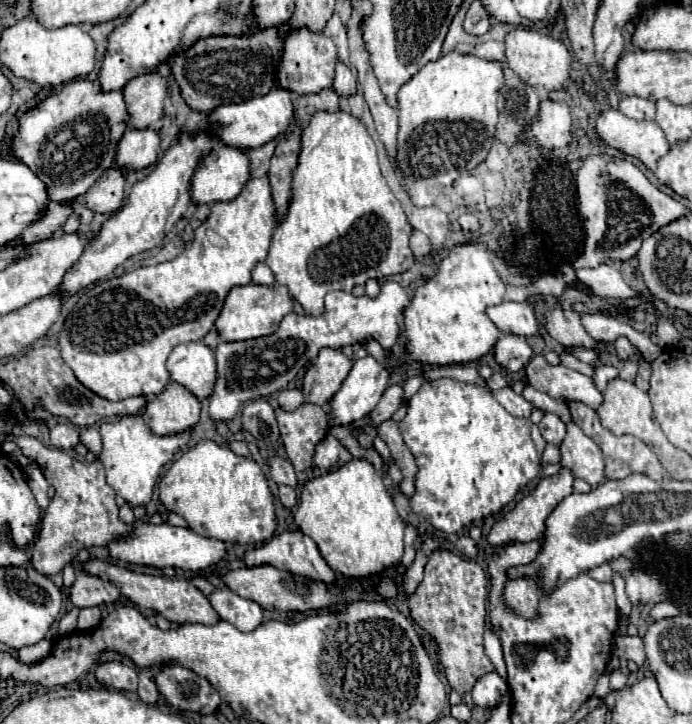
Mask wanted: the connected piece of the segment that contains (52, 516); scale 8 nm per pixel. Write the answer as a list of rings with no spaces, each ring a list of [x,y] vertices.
[[[10,435],[8,439],[16,441],[24,455],[32,457],[36,463],[40,463],[44,467],[46,481],[56,489],[56,495],[52,497],[52,501],[44,513],[38,541],[30,549],[32,569],[36,569],[38,573],[42,573],[46,577],[52,577],[52,575],[60,573],[64,569],[64,565],[68,565],[80,549],[88,549],[94,545],[104,547],[114,537],[120,537],[122,533],[128,533],[132,529],[130,525],[122,523],[118,517],[118,505],[114,501],[116,493],[106,483],[104,467],[98,459],[94,463],[82,463],[74,457],[68,457],[68,453],[64,453],[62,449],[44,447],[34,437]]]

